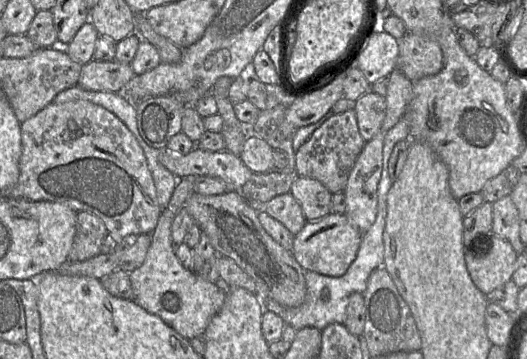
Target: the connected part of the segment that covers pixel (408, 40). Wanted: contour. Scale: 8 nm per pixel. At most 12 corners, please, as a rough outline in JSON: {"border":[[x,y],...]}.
{"border":[[434,38],[397,39],[397,67],[411,81],[438,74],[443,53]]}

